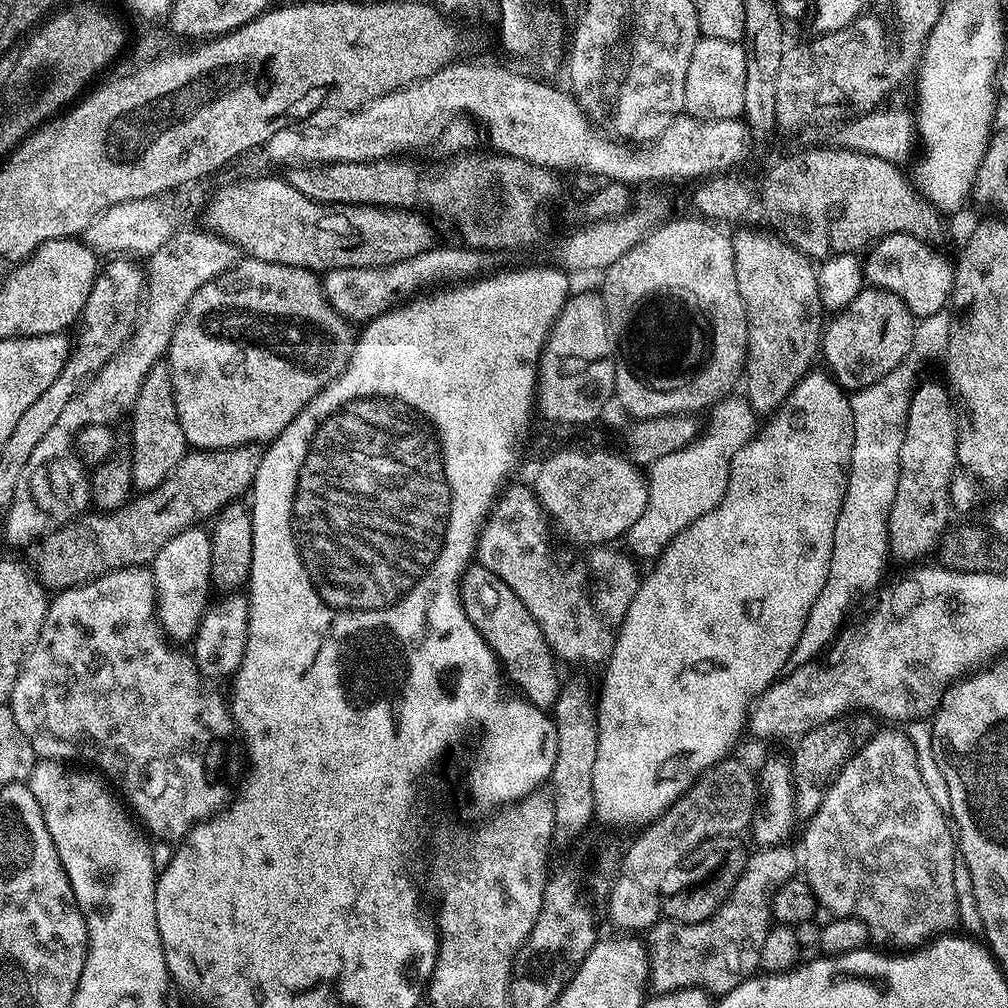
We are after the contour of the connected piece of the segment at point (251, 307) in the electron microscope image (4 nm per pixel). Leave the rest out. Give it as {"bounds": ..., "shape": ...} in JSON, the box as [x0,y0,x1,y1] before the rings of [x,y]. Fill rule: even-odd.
{"bounds":[166,258,349,450],"shape":[[[251,258],[241,259],[216,280],[202,286],[190,298],[186,310],[180,315],[176,329],[172,332],[172,341],[168,343],[166,363],[172,369],[172,385],[174,386],[174,402],[178,410],[178,422],[184,431],[189,445],[196,450],[210,448],[233,448],[243,444],[260,444],[271,442],[290,426],[290,422],[307,406],[324,388],[333,371],[332,363],[340,356],[340,343],[348,336],[349,325],[337,312],[328,305],[318,281],[317,273],[306,268],[295,268],[274,262],[262,262]]]}

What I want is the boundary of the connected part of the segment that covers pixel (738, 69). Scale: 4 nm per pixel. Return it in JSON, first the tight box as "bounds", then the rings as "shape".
{"bounds":[684,37,748,120],"shape":[[[703,37],[696,41],[694,54],[690,54],[690,66],[686,70],[686,98],[684,112],[699,120],[734,120],[743,113],[742,98],[746,87],[746,58],[748,52],[743,43],[722,38]]]}

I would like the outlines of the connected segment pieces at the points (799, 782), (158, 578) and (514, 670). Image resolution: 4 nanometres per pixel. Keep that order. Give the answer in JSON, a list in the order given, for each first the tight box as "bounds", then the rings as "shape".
[{"bounds":[791,714,878,818],"shape":[[[845,714],[826,722],[795,741],[796,754],[791,755],[792,773],[796,790],[796,815],[807,818],[815,814],[822,804],[829,784],[856,753],[861,752],[878,731],[877,717],[872,714]]]},{"bounds":[150,526,212,641],"shape":[[[204,526],[187,528],[182,534],[174,534],[150,565],[156,587],[156,614],[165,632],[173,641],[191,641],[196,635],[204,609],[210,603],[208,588],[212,582],[212,538]]]},{"bounds":[460,566,562,709],"shape":[[[479,566],[469,567],[468,571],[464,573],[464,579],[460,584],[460,593],[466,614],[474,622],[478,634],[482,634],[482,638],[490,646],[492,653],[496,655],[505,677],[513,685],[516,683],[520,687],[517,688],[519,695],[523,696],[525,700],[529,700],[536,708],[555,709],[556,700],[562,691],[560,672],[556,669],[558,661],[553,656],[552,648],[546,642],[538,622],[534,622],[534,614],[530,614],[530,610],[526,610],[526,606],[522,606],[522,598],[518,598],[518,594],[514,594],[514,590],[510,590],[510,586],[506,586],[506,582],[502,582],[502,578],[485,572]]]}]

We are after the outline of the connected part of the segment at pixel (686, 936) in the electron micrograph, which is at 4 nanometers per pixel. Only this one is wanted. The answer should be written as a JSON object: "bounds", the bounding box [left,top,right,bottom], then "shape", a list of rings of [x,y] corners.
{"bounds":[647,846,802,994],"shape":[[[792,846],[760,848],[749,855],[742,878],[728,895],[728,901],[709,920],[697,924],[680,924],[676,920],[661,918],[647,929],[648,979],[657,993],[673,992],[679,988],[703,988],[710,994],[723,994],[734,990],[744,980],[757,975],[762,958],[762,945],[769,928],[774,923],[772,898],[786,881],[797,879],[802,860]]]}

